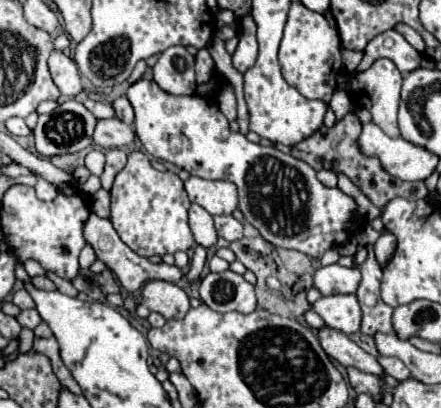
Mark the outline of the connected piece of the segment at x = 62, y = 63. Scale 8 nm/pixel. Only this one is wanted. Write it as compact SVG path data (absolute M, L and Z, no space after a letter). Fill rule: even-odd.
M52 51L50 59L48 59L48 67L52 73L54 83L58 85L60 93L66 97L76 97L82 91L82 83L80 83L80 71L76 67L76 63L64 55L62 51Z

